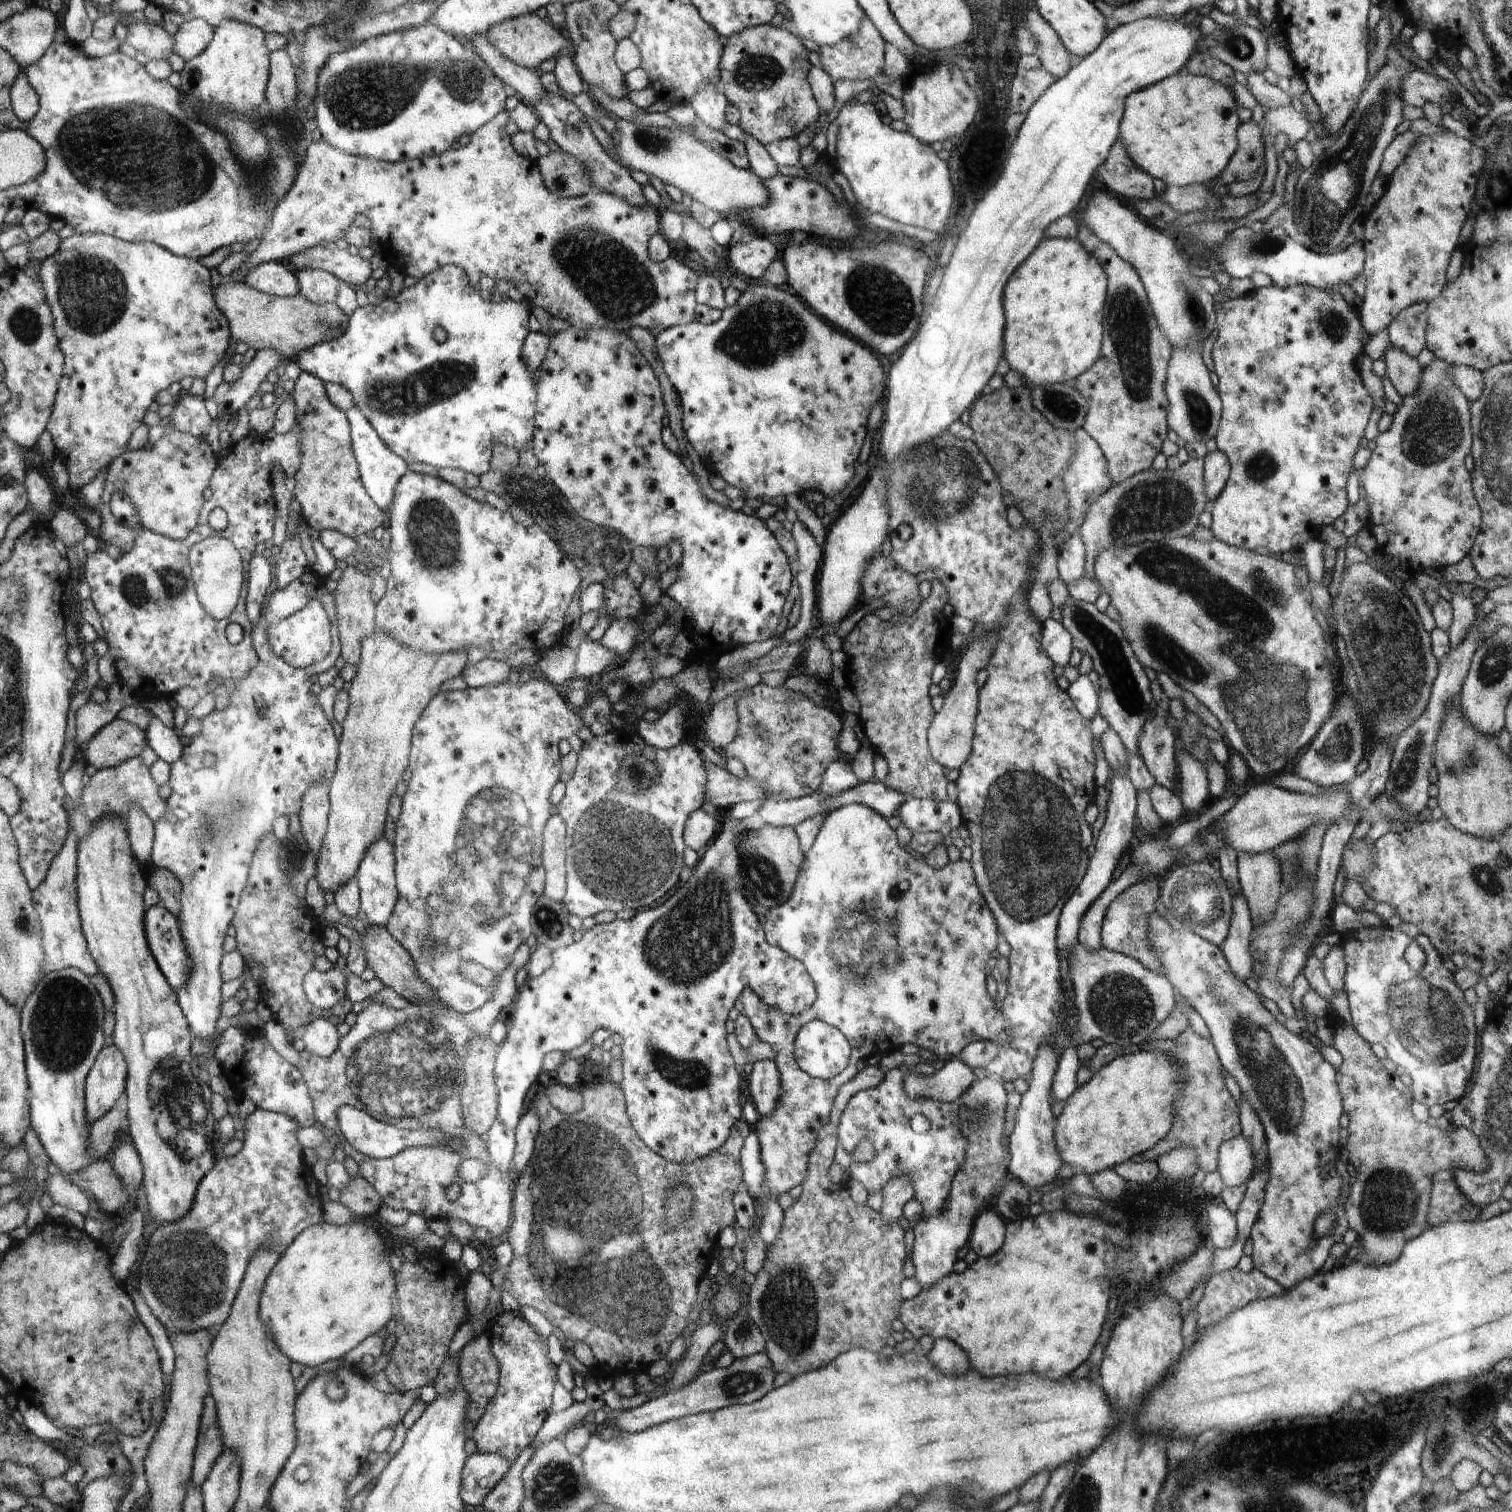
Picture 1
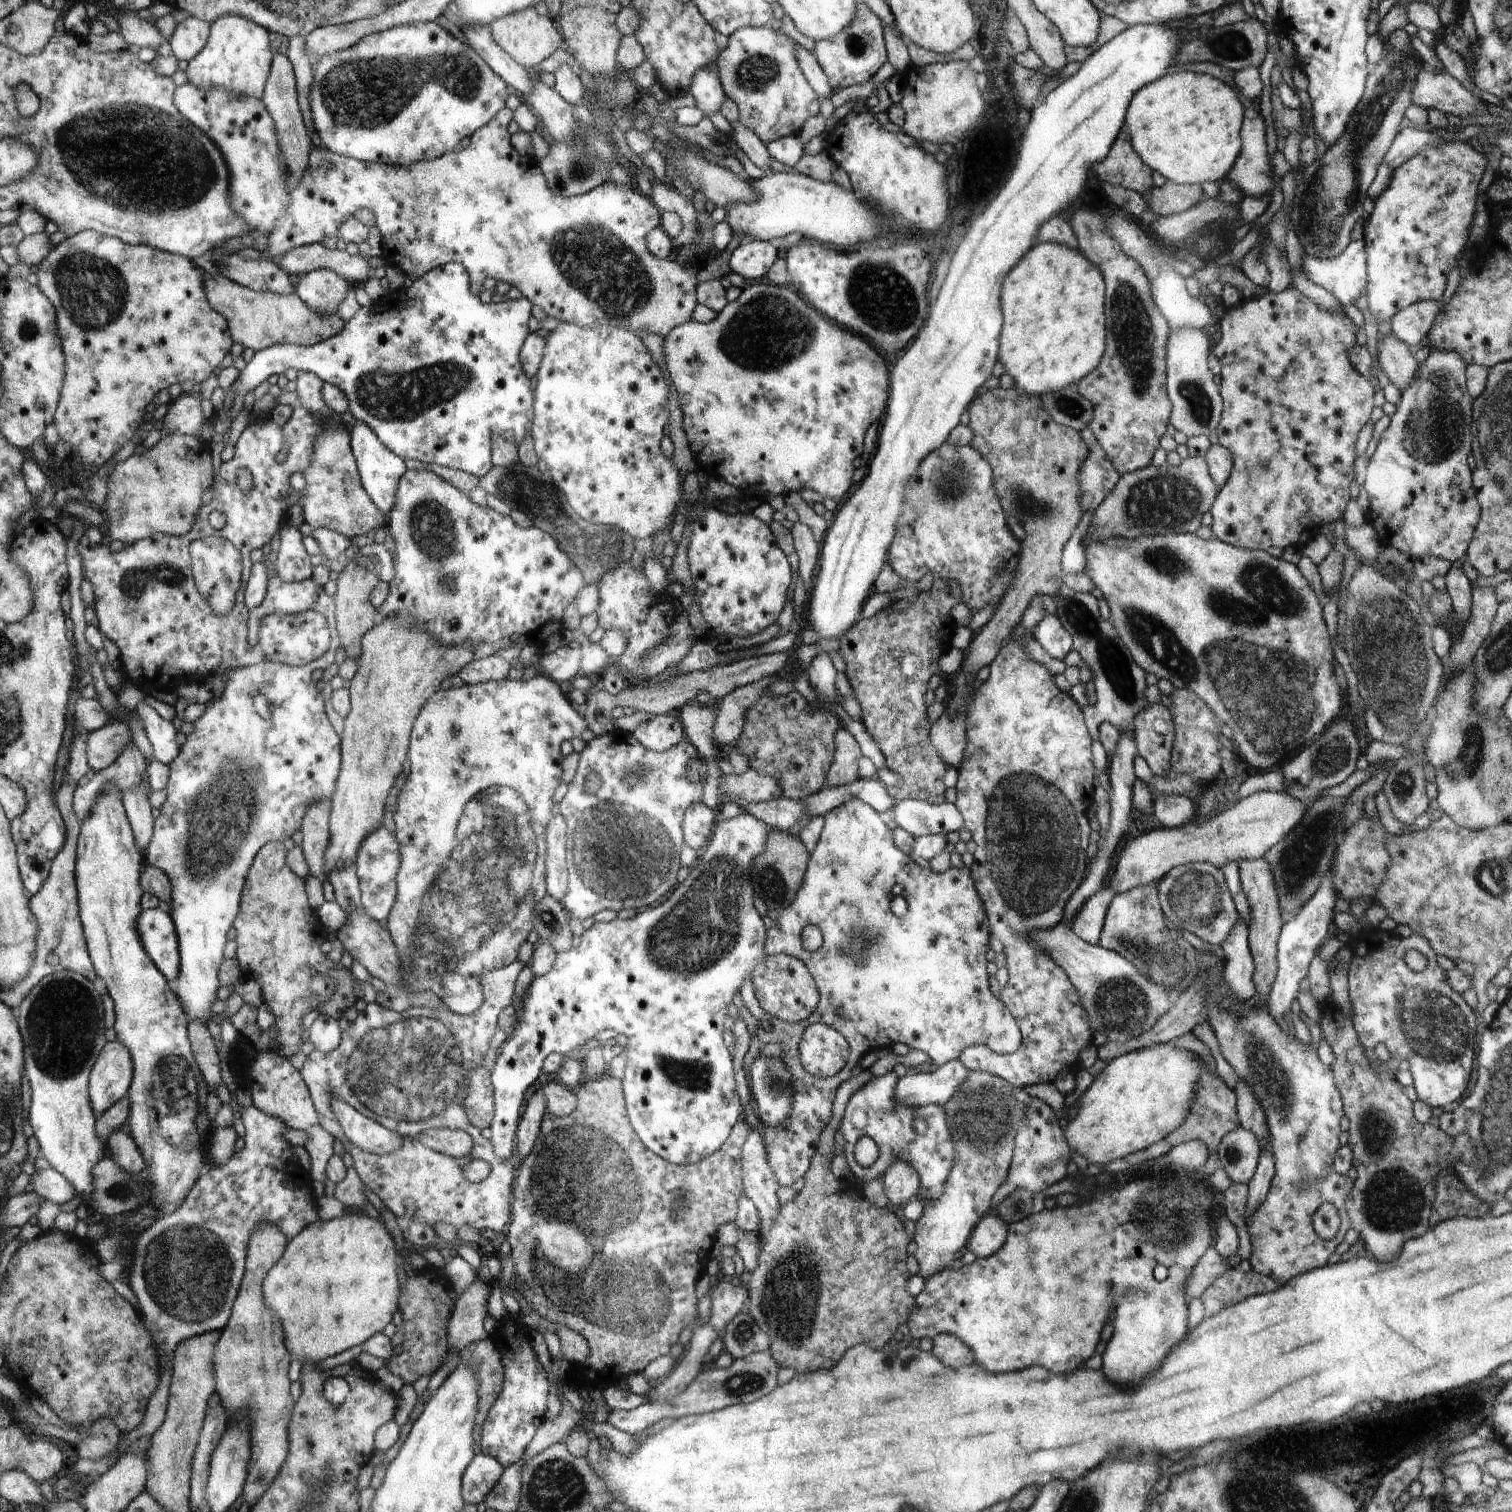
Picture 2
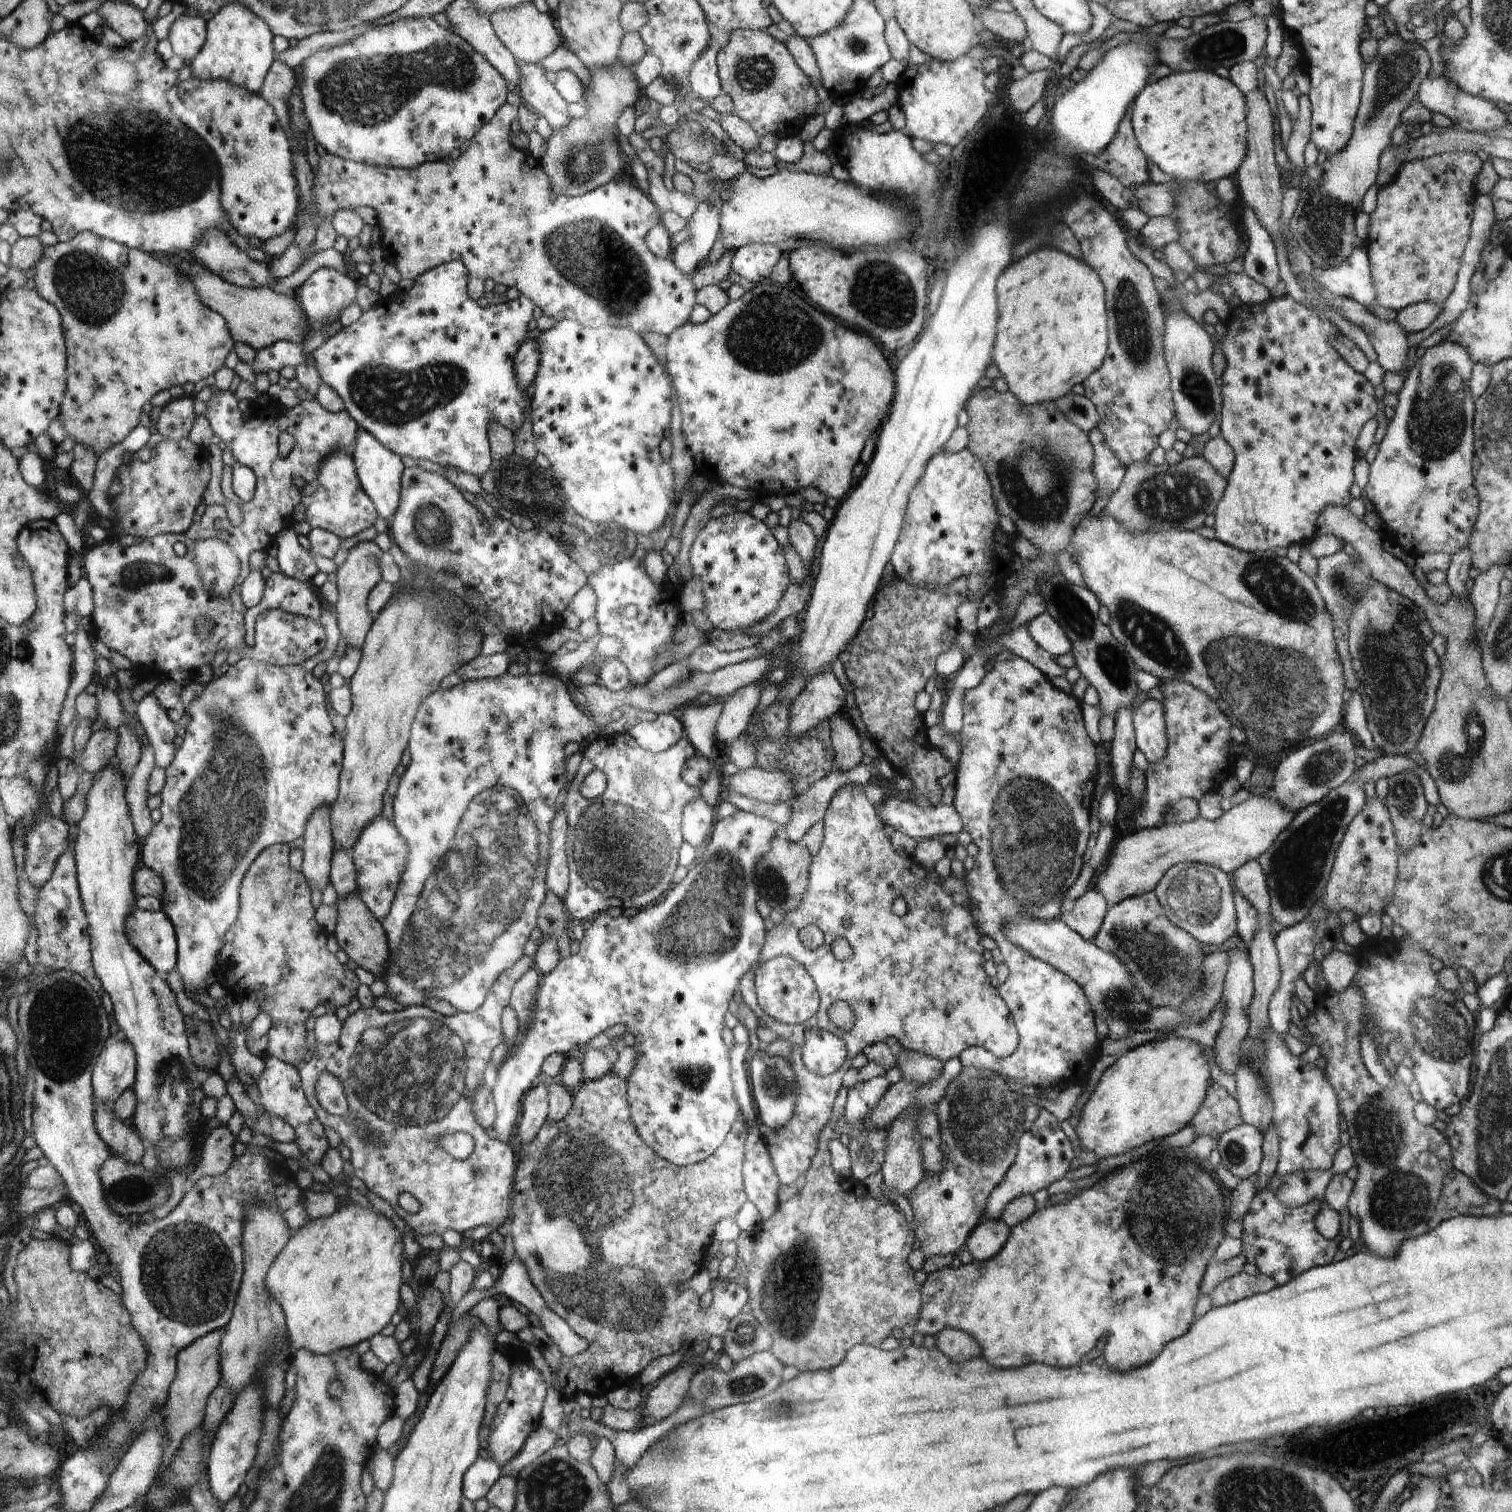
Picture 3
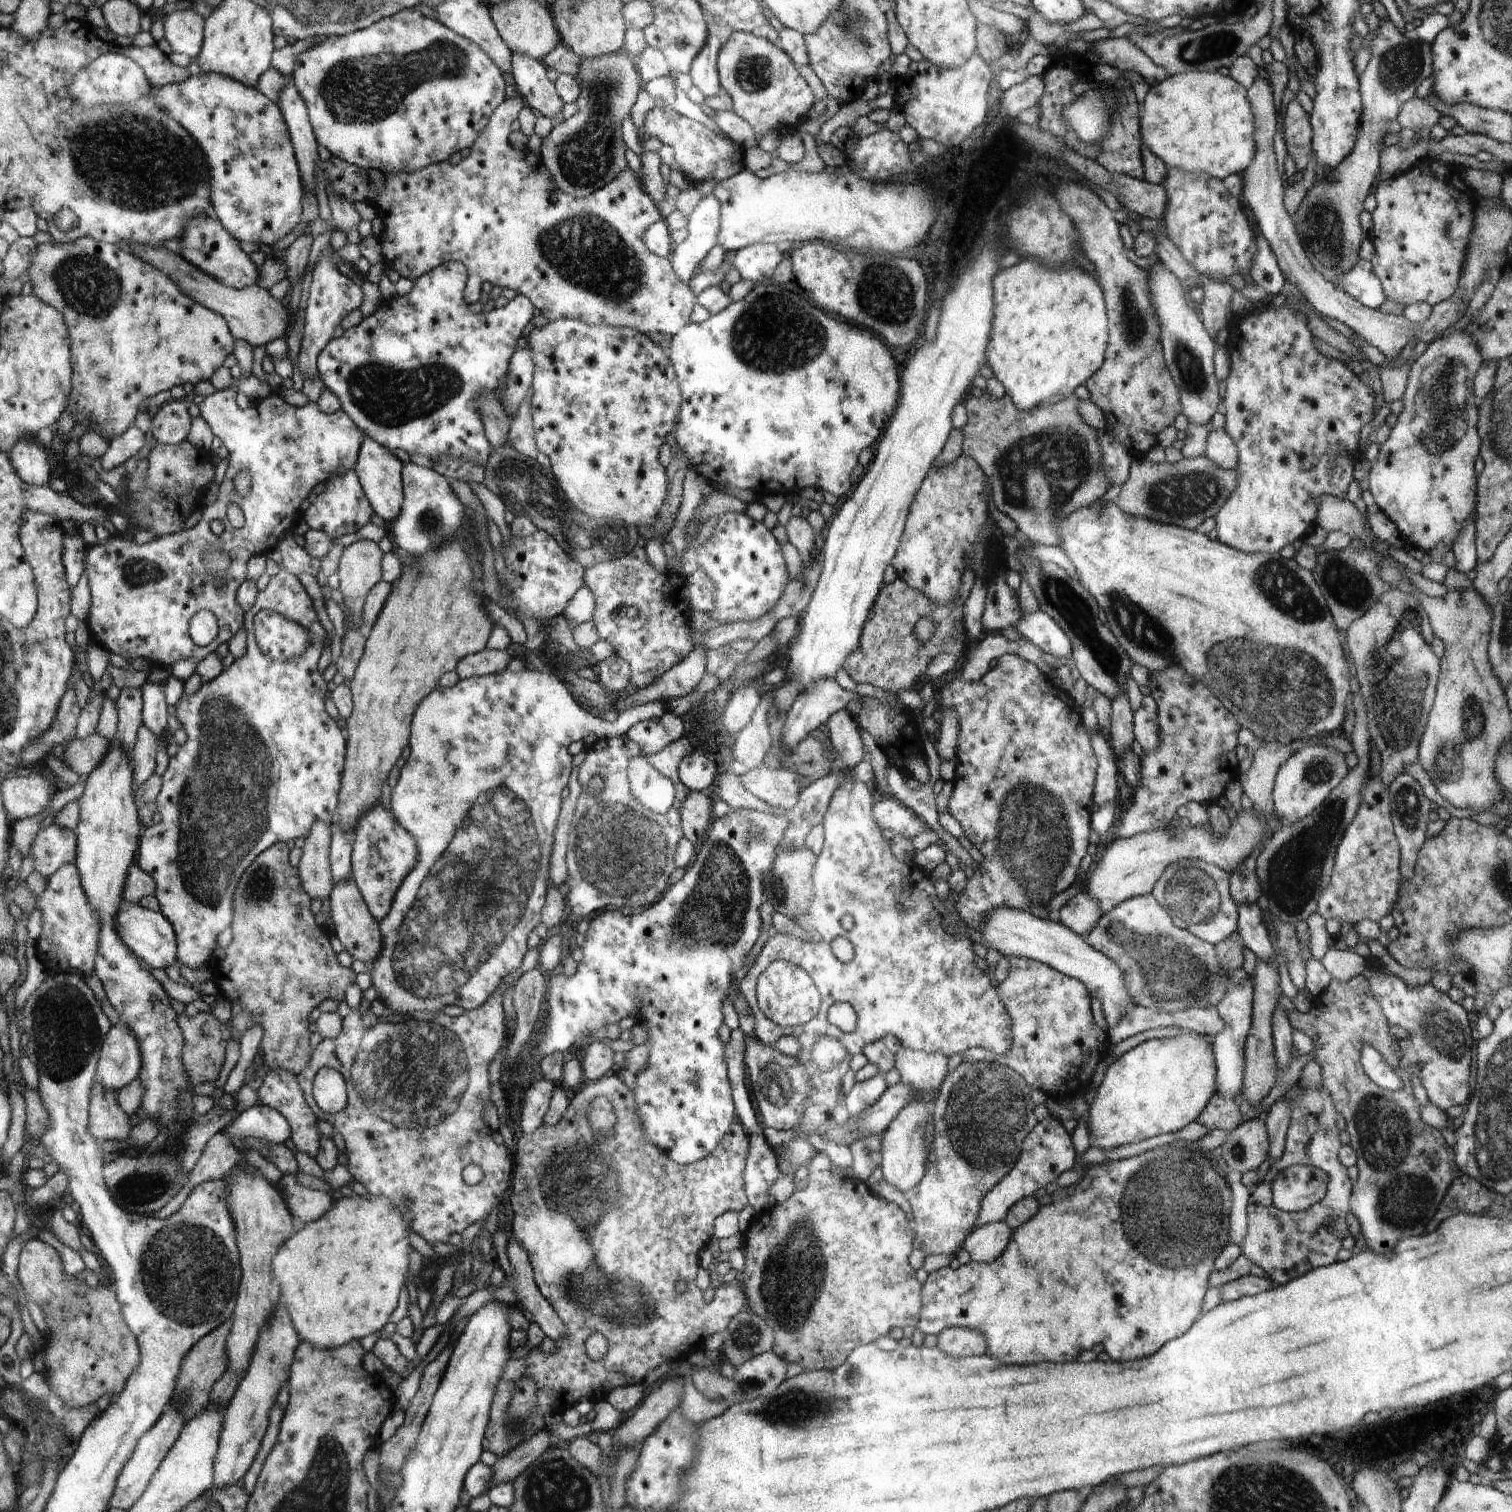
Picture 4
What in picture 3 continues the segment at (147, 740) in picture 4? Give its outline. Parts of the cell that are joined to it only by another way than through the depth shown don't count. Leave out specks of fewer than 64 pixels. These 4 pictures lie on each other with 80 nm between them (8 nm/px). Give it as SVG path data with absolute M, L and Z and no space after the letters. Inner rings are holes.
M148 740L148 744L143 746L144 758L142 764L136 768L130 779L126 794L128 796L128 806L134 818L136 832L138 832L142 842L148 839L154 830L155 822L152 820L152 810L148 806L148 800L152 792L150 792L150 780L152 774L156 770L156 752L152 748L152 742Z

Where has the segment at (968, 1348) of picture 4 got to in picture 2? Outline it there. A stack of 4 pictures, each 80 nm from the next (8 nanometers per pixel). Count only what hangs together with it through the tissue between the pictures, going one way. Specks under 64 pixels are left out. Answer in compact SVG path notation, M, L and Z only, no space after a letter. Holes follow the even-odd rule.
M938 1334L933 1343L931 1354L942 1360L946 1366L952 1366L954 1370L974 1362L974 1352L952 1334Z

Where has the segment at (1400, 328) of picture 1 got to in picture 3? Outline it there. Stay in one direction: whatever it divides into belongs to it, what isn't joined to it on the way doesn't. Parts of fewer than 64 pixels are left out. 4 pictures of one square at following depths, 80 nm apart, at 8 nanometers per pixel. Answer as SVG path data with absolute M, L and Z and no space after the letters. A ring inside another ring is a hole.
M1431 301L1407 304L1398 311L1398 316L1395 319L1396 324L1404 330L1406 336L1419 333L1438 318L1443 311L1443 301L1439 303Z

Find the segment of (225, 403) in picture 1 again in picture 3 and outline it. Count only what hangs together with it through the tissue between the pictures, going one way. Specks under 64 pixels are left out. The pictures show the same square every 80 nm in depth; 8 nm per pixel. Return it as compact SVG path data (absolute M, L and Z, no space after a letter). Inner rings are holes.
M449 261L443 265L436 266L435 269L428 270L423 276L414 280L414 286L410 290L397 289L392 295L386 298L381 298L377 305L370 310L362 311L362 316L349 326L343 326L340 333L336 336L328 338L323 346L318 346L312 354L304 354L304 350L292 342L282 340L277 341L274 345L268 346L267 349L260 349L256 352L255 360L252 362L251 370L253 374L268 374L270 371L282 370L282 368L296 369L302 364L312 364L316 368L316 372L320 375L322 383L328 384L330 388L334 388L336 393L342 398L344 402L345 411L348 412L359 424L359 427L366 432L370 432L384 448L390 450L397 456L406 456L413 460L429 460L442 467L450 467L466 474L472 474L476 477L486 475L488 470L494 464L491 459L490 436L487 435L487 430L490 428L492 422L502 424L504 428L515 431L524 424L524 420L530 416L532 418L532 410L528 408L528 398L526 398L526 391L520 386L519 379L516 378L515 370L515 356L519 352L520 344L526 338L528 332L528 324L532 320L532 304L530 298L520 295L516 300L504 302L497 306L488 305L485 308L479 306L476 299L472 299L468 286L470 285L470 272L462 262Z

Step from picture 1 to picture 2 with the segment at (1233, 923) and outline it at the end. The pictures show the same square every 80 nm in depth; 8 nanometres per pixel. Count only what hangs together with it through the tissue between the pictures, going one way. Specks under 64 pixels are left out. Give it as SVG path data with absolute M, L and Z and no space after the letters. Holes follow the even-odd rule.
M1240 916L1221 947L1224 982L1228 984L1230 994L1244 1003L1257 991L1253 984L1255 965L1250 951L1249 924Z

